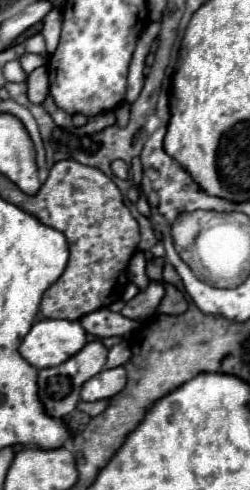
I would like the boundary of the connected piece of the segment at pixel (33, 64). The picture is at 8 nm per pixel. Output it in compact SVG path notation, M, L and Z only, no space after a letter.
M23 54L21 56L21 66L27 74L31 74L37 66L45 66L47 64L47 56L39 56L39 54Z

